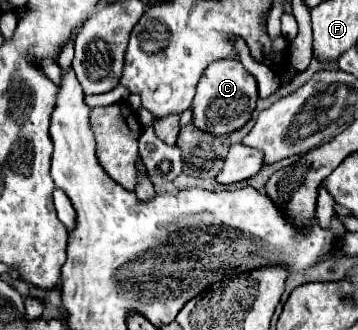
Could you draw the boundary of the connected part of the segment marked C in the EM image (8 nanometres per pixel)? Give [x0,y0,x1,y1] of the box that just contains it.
[192,59,258,135]

